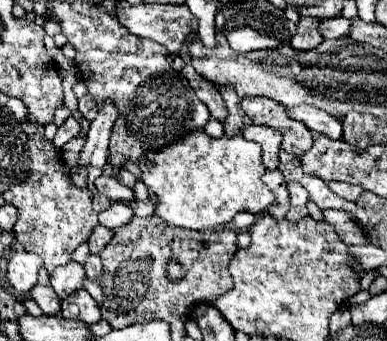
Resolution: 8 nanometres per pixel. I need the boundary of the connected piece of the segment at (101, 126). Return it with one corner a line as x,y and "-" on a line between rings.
107,101
99,109
97,117
91,121
85,147
81,149
79,159
77,159
77,167
87,169
91,165
91,167
103,169
103,163
107,163
107,155
109,155
107,147
109,147
109,137
111,137
115,119
117,119
117,109
113,103

